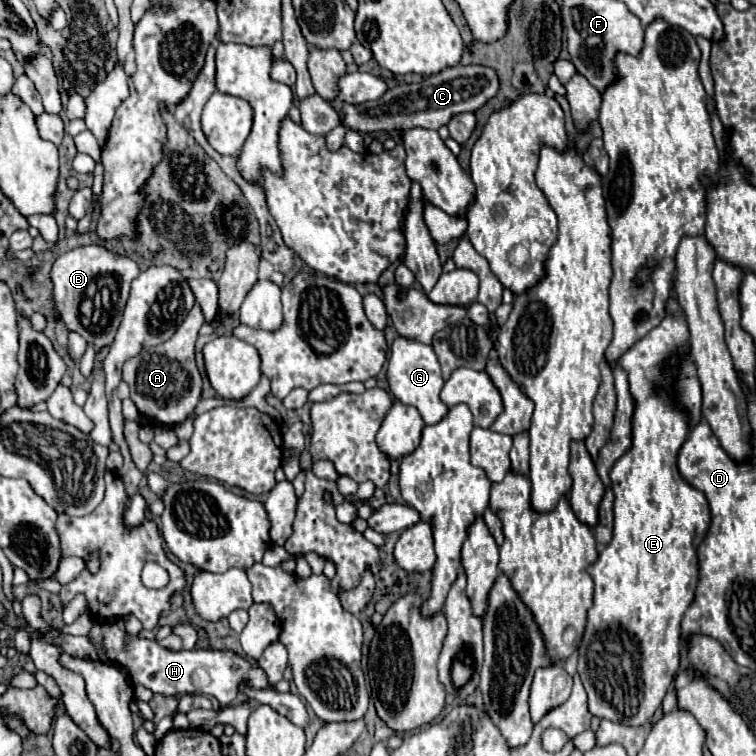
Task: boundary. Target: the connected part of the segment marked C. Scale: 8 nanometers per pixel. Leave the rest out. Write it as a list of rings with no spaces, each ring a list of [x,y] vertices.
[[[456,65],[440,71],[420,83],[398,85],[388,89],[384,97],[378,101],[366,101],[362,105],[340,103],[340,123],[346,129],[374,135],[374,133],[390,133],[390,131],[408,131],[414,127],[424,129],[440,129],[458,113],[476,113],[498,93],[498,73],[492,67],[484,65]]]

